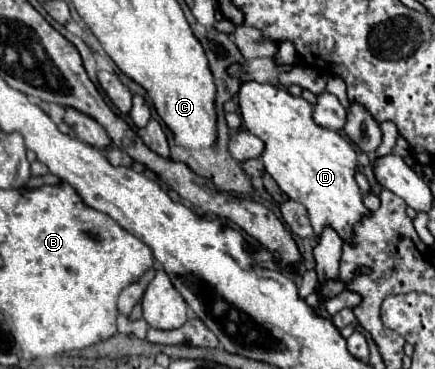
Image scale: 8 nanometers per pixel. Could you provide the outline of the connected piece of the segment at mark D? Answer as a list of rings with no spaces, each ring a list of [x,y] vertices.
[[[246,81],[238,91],[238,109],[244,127],[264,141],[260,159],[266,171],[290,199],[306,205],[314,233],[320,235],[330,225],[344,241],[350,241],[352,225],[370,213],[362,205],[362,193],[354,181],[354,147],[338,131],[316,125],[312,121],[312,105],[302,97],[290,95],[284,87]]]

